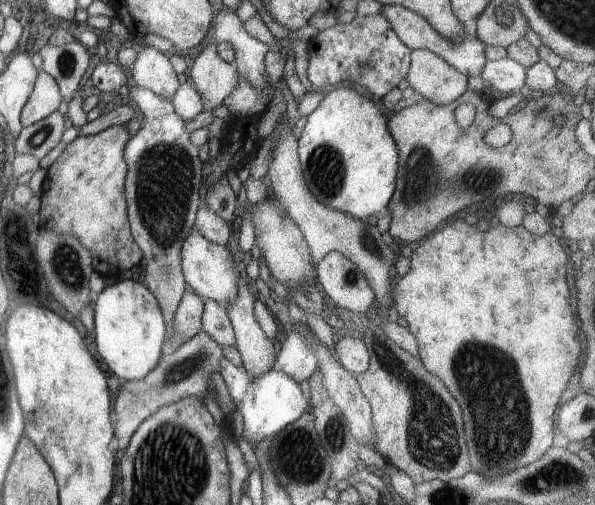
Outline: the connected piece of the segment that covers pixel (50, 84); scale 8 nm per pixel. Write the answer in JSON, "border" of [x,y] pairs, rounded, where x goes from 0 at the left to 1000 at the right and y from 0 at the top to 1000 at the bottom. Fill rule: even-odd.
{"border":[[[66,141],[55,164],[55,178],[35,216],[34,246],[42,251],[79,232],[82,224],[96,218],[103,198],[92,160],[79,145]]]}

